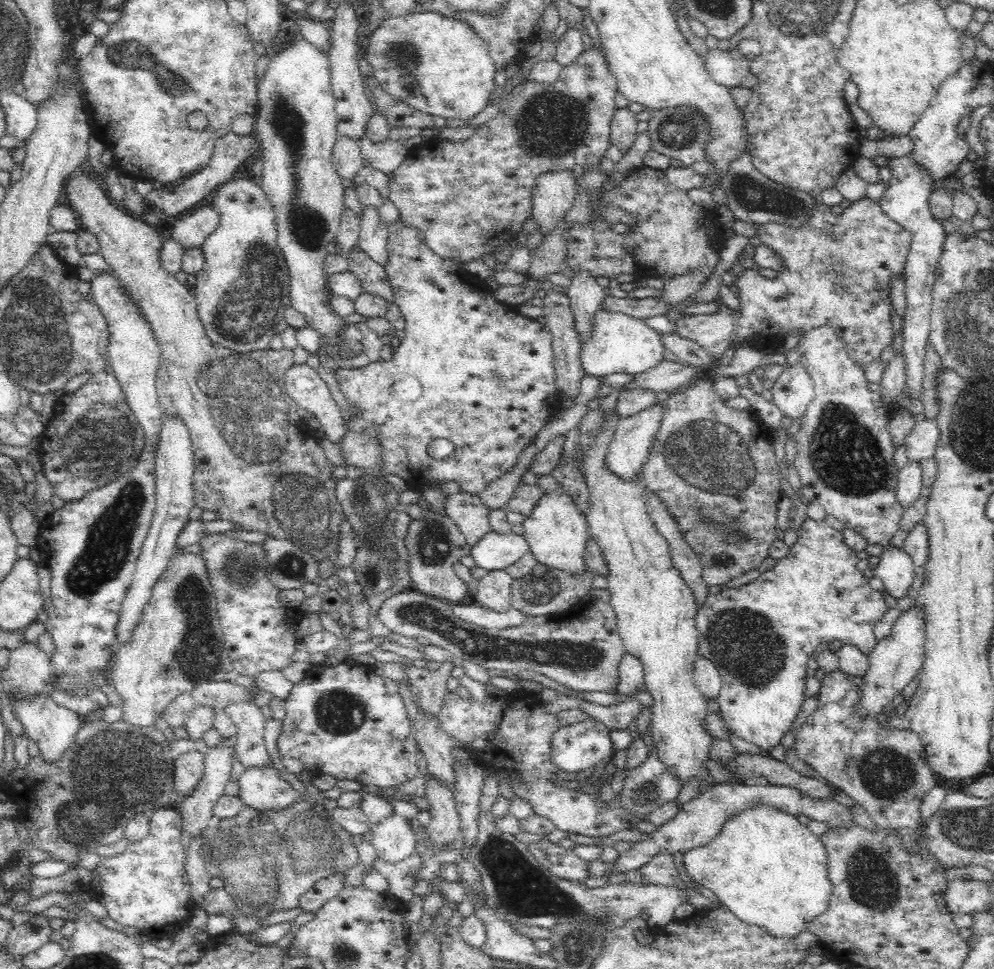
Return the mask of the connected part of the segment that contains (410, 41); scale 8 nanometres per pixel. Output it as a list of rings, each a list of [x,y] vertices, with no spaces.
[[[430,10],[405,16],[396,13],[383,20],[370,36],[368,53],[365,55],[374,69],[373,75],[387,94],[400,99],[412,109],[444,120],[454,118],[466,121],[478,116],[490,103],[490,96],[497,85],[494,83],[497,69],[484,40],[468,23]]]

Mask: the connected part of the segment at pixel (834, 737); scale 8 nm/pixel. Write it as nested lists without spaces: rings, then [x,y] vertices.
[[[840,670],[825,675],[821,682],[821,687],[819,688],[819,698],[820,700],[817,701],[816,710],[810,714],[807,721],[795,734],[794,748],[796,749],[798,759],[802,759],[810,769],[814,770],[816,776],[822,778],[827,784],[830,784],[830,786],[834,786],[834,788],[837,788],[839,791],[843,791],[846,795],[850,796],[850,798],[853,798],[858,805],[864,807],[868,815],[870,815],[879,828],[894,830],[894,832],[899,834],[899,838],[902,840],[902,843],[906,845],[906,848],[912,849],[913,846],[917,844],[917,835],[913,833],[917,832],[917,828],[920,825],[920,806],[928,790],[936,784],[931,768],[927,765],[927,762],[920,758],[923,748],[920,738],[909,728],[899,731],[893,728],[884,729],[884,726],[881,725],[879,720],[872,719],[872,717],[868,717],[863,721],[855,720],[855,705],[859,702],[859,685],[854,685],[854,683],[848,679],[848,676]]]

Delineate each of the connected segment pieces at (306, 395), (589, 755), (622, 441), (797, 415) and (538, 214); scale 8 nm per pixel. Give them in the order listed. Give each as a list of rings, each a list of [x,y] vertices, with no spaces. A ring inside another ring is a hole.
[[[306,363],[292,365],[285,374],[285,392],[297,408],[308,411],[320,421],[324,437],[340,444],[345,437],[346,424],[338,404],[334,402],[326,383],[320,379],[318,371]]]
[[[591,717],[556,728],[551,741],[551,759],[555,766],[564,772],[578,774],[587,770],[592,771],[602,761],[612,759],[616,752],[609,733],[610,730],[602,722],[593,720]]]
[[[652,406],[647,410],[638,412],[626,418],[620,418],[616,424],[615,434],[608,442],[607,468],[611,469],[617,477],[627,481],[632,477],[640,477],[643,464],[648,460],[648,455],[653,444],[660,420],[662,420],[663,406]]]
[[[800,363],[792,367],[784,366],[778,380],[769,388],[774,397],[773,404],[791,422],[802,420],[815,396],[814,383],[808,378],[807,369]]]
[[[560,169],[541,173],[532,191],[533,219],[544,238],[563,221],[575,201],[578,184],[572,171]]]

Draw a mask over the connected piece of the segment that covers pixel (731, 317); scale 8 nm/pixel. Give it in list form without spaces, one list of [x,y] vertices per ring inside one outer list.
[[[866,196],[852,202],[840,214],[832,213],[831,207],[817,198],[810,212],[810,220],[802,226],[764,222],[754,223],[754,227],[760,243],[780,256],[783,270],[770,282],[734,282],[738,288],[740,312],[722,306],[714,314],[682,316],[675,323],[672,334],[698,343],[717,361],[726,351],[735,352],[745,345],[755,350],[777,352],[784,340],[795,331],[802,336],[821,325],[827,325],[847,346],[847,353],[853,361],[864,365],[864,368],[875,361],[880,362],[880,356],[886,347],[892,346],[895,336],[891,322],[893,305],[890,284],[892,278],[903,277],[911,247],[911,232],[888,218],[878,201]]]

